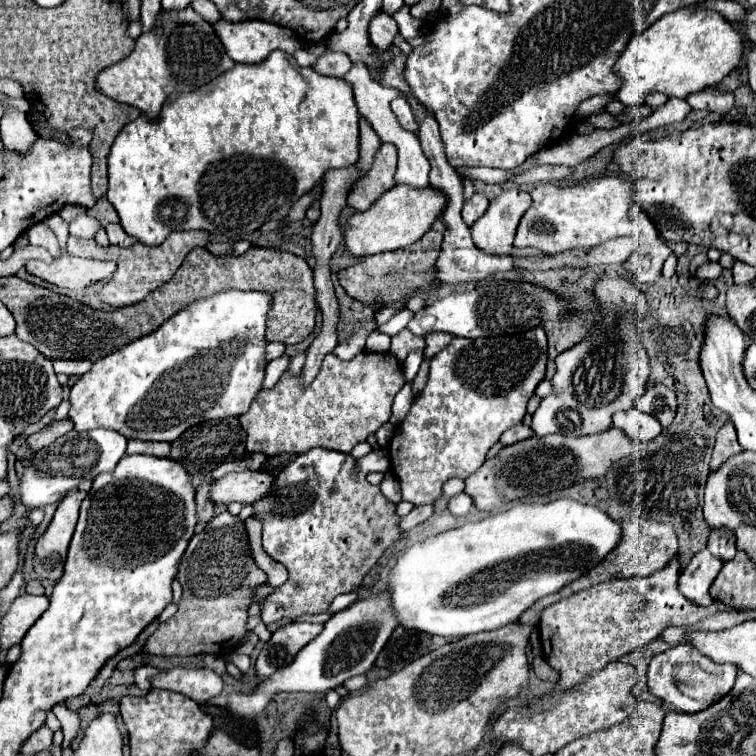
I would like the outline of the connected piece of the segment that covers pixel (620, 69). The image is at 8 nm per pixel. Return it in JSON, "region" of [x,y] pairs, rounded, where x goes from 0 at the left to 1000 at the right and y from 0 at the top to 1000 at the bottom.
{"region":[[[901,11],[893,16],[885,16],[874,26],[869,26],[861,37],[843,45],[827,63],[827,69],[819,74],[813,85],[813,95],[824,103],[824,114],[816,122],[816,132],[827,140],[848,140],[853,135],[853,127],[864,119],[872,119],[888,130],[906,130],[917,122],[933,119],[935,114],[951,111],[967,93],[972,93],[980,82],[983,71],[983,48],[980,42],[959,26],[951,16],[938,11]]]}

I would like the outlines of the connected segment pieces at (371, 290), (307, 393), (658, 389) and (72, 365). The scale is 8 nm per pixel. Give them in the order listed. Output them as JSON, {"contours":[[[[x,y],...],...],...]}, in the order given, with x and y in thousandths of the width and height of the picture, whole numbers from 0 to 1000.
{"contours":[[[[575,291],[573,299],[562,307],[560,315],[554,315],[549,323],[520,331],[520,333],[507,333],[496,339],[485,339],[470,352],[462,352],[448,360],[448,373],[456,381],[456,386],[480,399],[480,402],[525,402],[536,399],[552,381],[567,378],[578,373],[578,339],[583,333],[586,323],[586,307],[589,296],[583,291]]],[[[485,463],[462,479],[433,468],[409,511],[398,508],[398,497],[401,492],[377,492],[361,513],[345,516],[329,545],[316,553],[327,574],[327,598],[348,598],[353,603],[401,601],[425,590],[462,601],[475,585],[515,558],[520,526],[536,508],[533,481],[520,468]]],[[[877,508],[856,511],[851,524],[845,524],[840,529],[840,537],[848,545],[864,548],[874,558],[874,563],[885,563],[890,550],[893,550],[893,542],[896,542],[893,519],[888,519],[888,513],[882,513]]],[[[78,474],[78,476],[70,476],[70,487],[73,487],[75,495],[83,492],[89,497],[94,497],[94,495],[107,497],[120,487],[120,479],[118,476],[81,476]]]]}

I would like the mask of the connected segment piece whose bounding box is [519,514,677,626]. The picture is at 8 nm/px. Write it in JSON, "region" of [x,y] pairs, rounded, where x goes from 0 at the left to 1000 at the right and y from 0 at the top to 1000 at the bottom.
{"region":[[[843,680],[837,683],[829,683],[829,685],[821,685],[819,688],[821,698],[824,698],[824,709],[821,709],[821,717],[803,733],[803,738],[798,738],[792,743],[792,749],[782,751],[779,757],[774,757],[769,765],[758,767],[755,772],[750,772],[739,786],[731,786],[731,788],[724,788],[718,794],[710,794],[689,817],[687,823],[692,825],[708,825],[713,823],[713,815],[716,815],[716,807],[737,794],[742,794],[745,788],[753,788],[758,783],[766,783],[771,778],[779,778],[779,775],[787,775],[792,770],[800,770],[800,767],[808,767],[808,765],[835,765],[835,762],[858,762],[861,757],[877,751],[893,733],[896,733],[896,706],[893,706],[893,698],[890,696],[877,696],[874,690],[866,690],[866,688],[853,688],[853,685],[845,685]]]}

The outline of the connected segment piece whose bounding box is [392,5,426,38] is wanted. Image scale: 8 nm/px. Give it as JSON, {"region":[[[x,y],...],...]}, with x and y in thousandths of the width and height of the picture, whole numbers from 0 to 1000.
{"region":[[[533,7],[533,9],[522,16],[519,22],[524,26],[528,44],[533,50],[554,48],[561,42],[563,36],[558,26],[544,21],[542,9],[538,7]]]}

